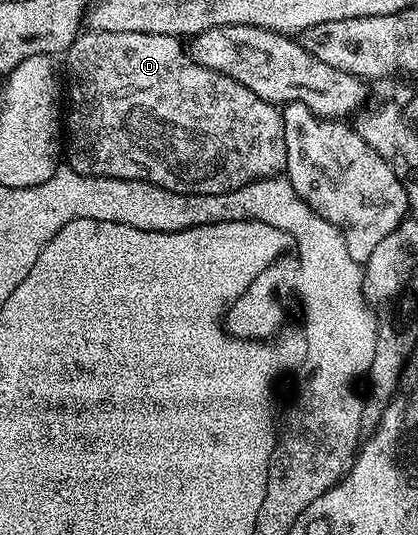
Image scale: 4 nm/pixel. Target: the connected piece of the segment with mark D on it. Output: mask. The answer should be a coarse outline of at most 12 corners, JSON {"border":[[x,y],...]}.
{"border":[[80,31],[73,172],[216,196],[283,114],[177,36]]}

